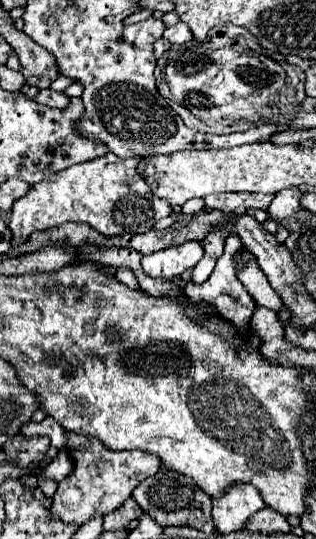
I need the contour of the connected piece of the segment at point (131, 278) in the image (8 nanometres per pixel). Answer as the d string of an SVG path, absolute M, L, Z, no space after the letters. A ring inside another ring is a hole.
M119 267L117 269L116 278L131 289L139 289L137 278L129 269Z

